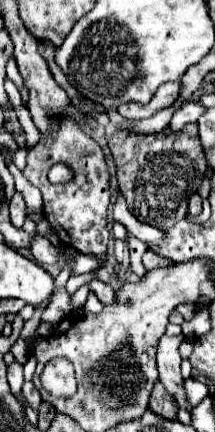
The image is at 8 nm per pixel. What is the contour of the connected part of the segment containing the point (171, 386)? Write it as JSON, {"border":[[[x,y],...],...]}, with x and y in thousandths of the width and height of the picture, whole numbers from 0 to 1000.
{"border":[[[758,775],[730,799],[730,850],[740,850],[740,882],[767,891],[767,900],[823,924],[833,942],[860,942],[888,951],[888,938],[860,928],[851,910],[851,873],[833,859],[842,822],[833,822],[833,794],[851,789],[851,775],[833,780],[777,780]]]}

